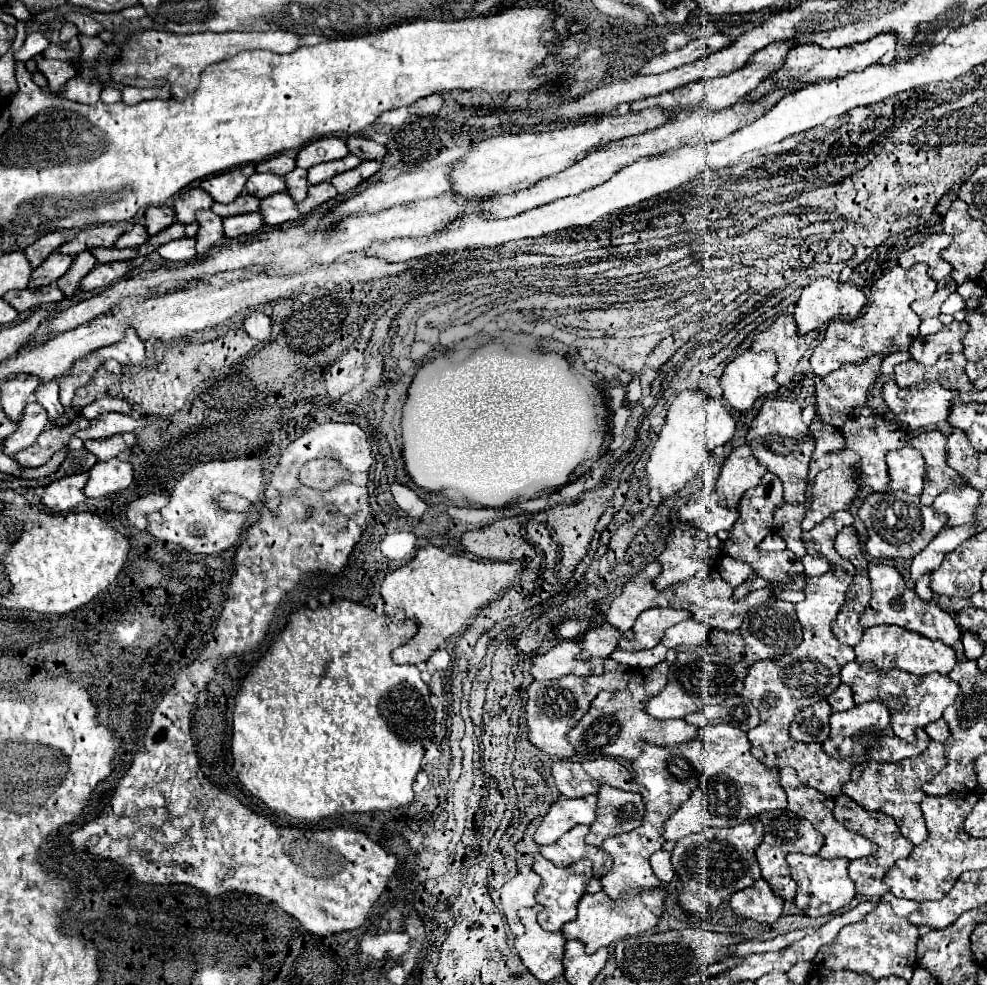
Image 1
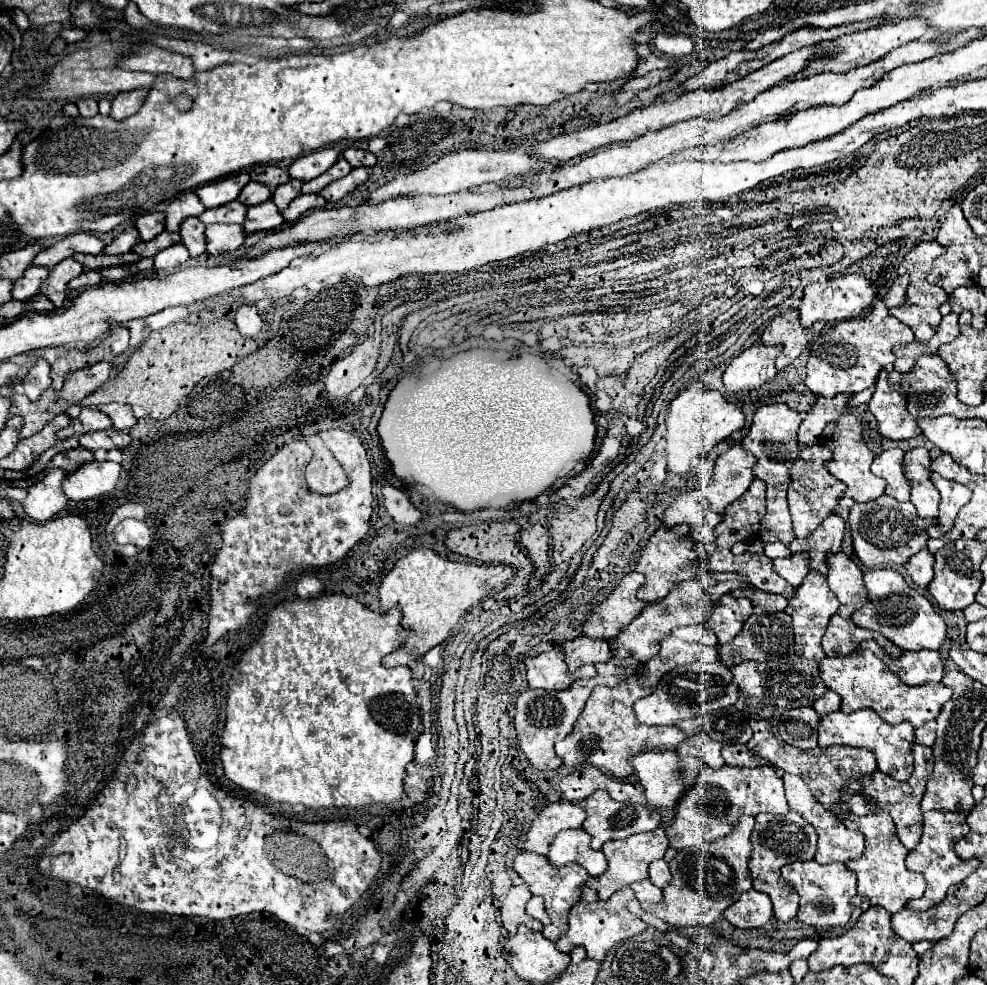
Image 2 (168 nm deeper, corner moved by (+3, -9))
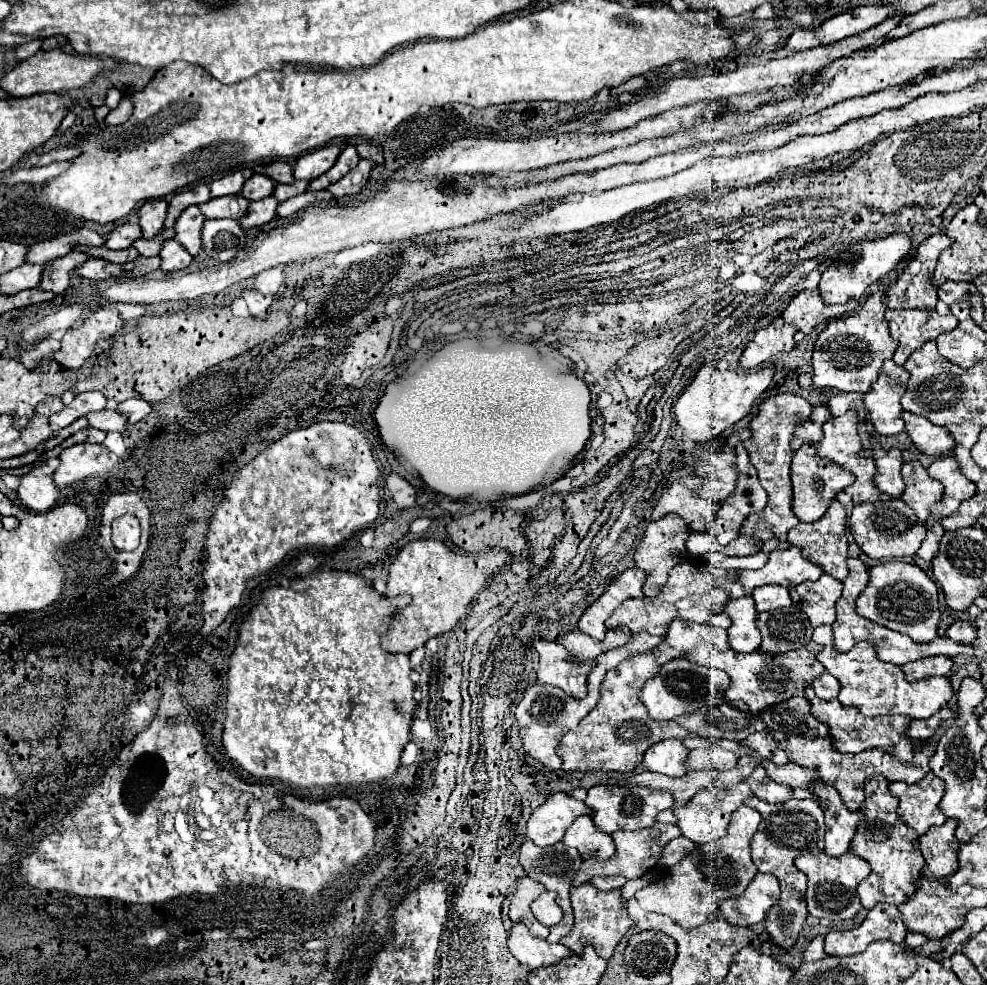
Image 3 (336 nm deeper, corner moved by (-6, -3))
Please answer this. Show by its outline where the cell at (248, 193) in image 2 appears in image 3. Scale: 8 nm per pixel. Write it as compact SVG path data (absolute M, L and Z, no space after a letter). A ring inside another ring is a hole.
M252 175L252 177L244 183L240 195L242 195L244 199L248 199L248 201L258 201L258 199L264 199L264 197L272 195L272 191L274 191L274 181L272 181L270 177Z

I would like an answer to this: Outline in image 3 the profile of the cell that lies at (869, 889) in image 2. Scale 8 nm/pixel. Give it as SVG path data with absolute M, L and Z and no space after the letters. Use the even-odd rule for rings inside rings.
M870 775L866 779L864 785L866 801L860 805L864 821L858 825L856 835L850 843L850 853L866 859L872 867L868 879L858 885L858 897L864 909L872 909L876 903L890 903L890 905L904 903L916 891L914 881L920 877L920 871L924 867L924 859L916 847L918 835L896 813L898 801L890 793L888 785L890 783L884 775Z

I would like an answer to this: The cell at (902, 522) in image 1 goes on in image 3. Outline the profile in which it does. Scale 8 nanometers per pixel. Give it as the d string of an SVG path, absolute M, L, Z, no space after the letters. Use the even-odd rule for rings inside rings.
M892 499L888 503L876 503L876 505L856 505L850 517L850 531L856 541L856 545L870 557L870 559L902 559L916 555L922 539L926 537L924 523L916 521L916 515L904 501Z

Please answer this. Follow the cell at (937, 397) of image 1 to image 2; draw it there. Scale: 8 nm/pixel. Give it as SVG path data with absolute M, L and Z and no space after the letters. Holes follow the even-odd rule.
M887 371L877 377L875 393L869 409L879 423L879 433L893 441L903 441L921 435L917 419L907 411L907 395L887 383Z

